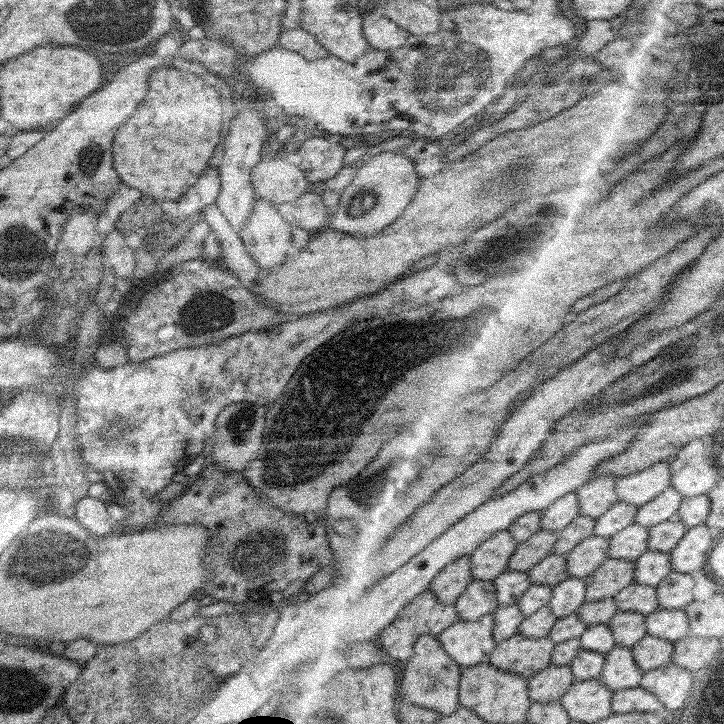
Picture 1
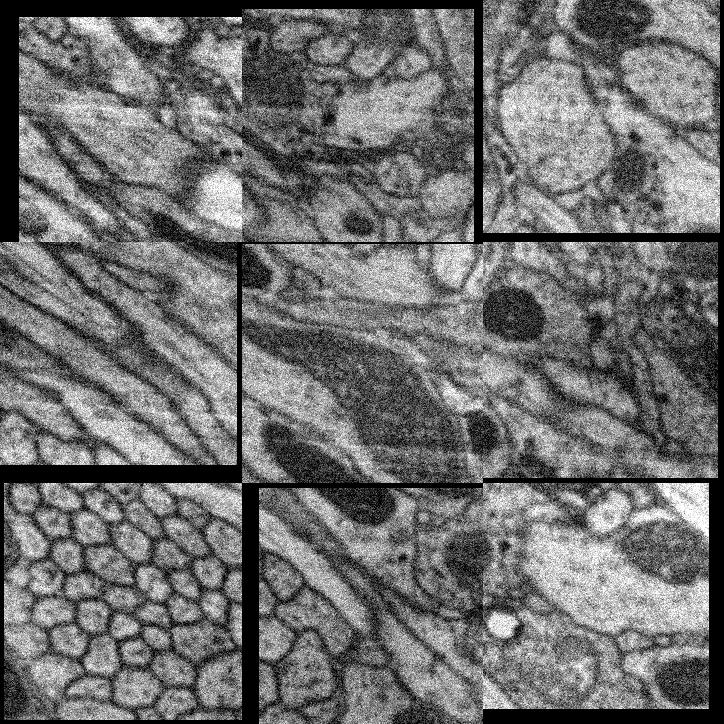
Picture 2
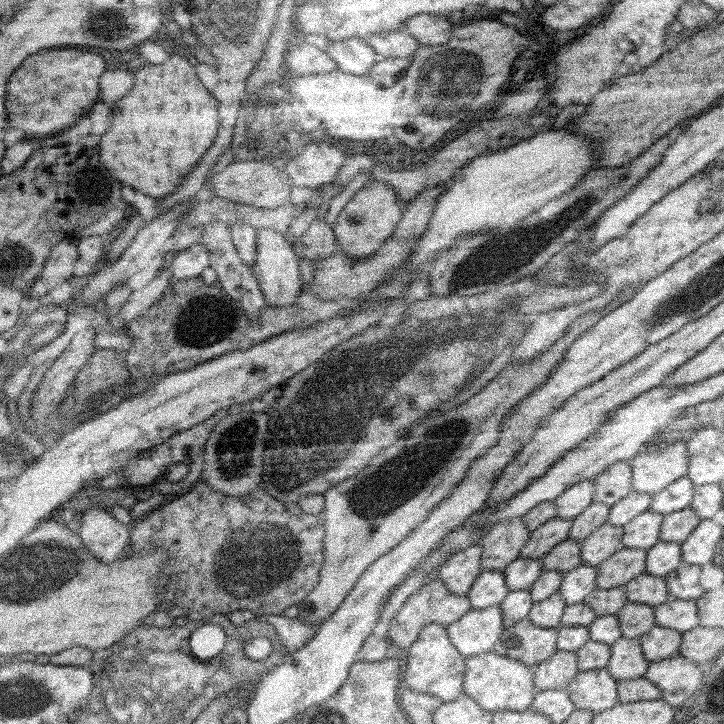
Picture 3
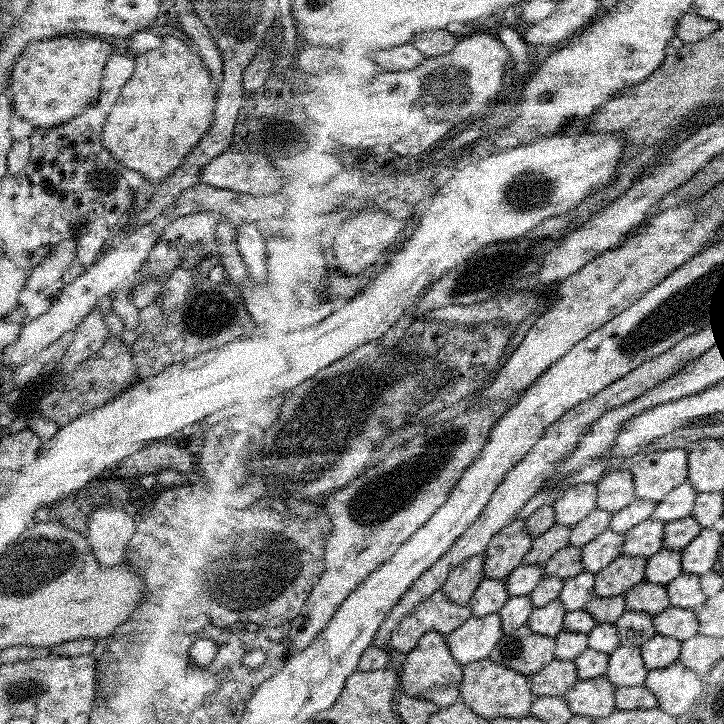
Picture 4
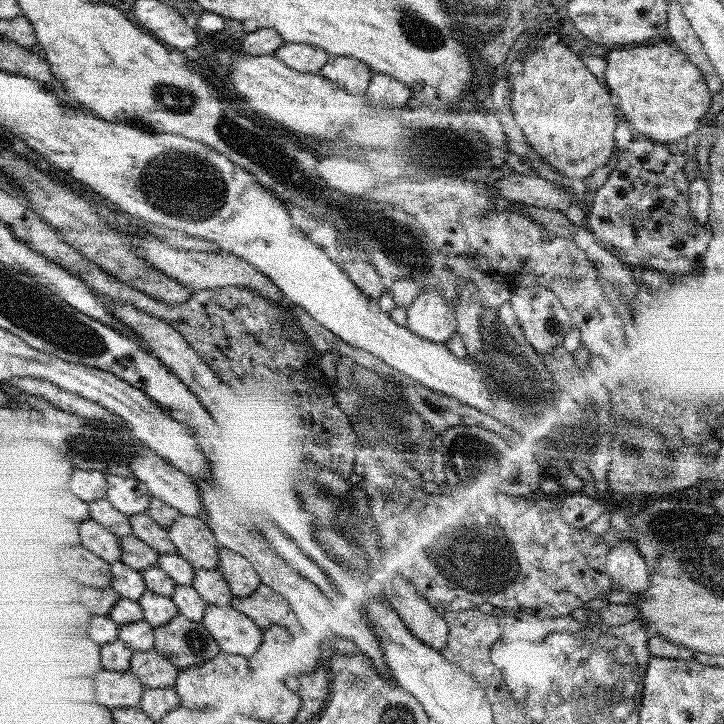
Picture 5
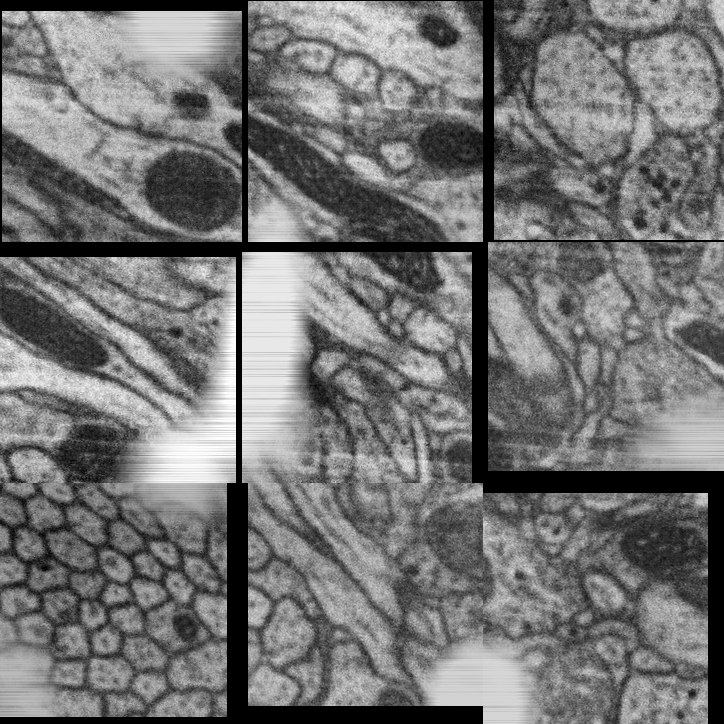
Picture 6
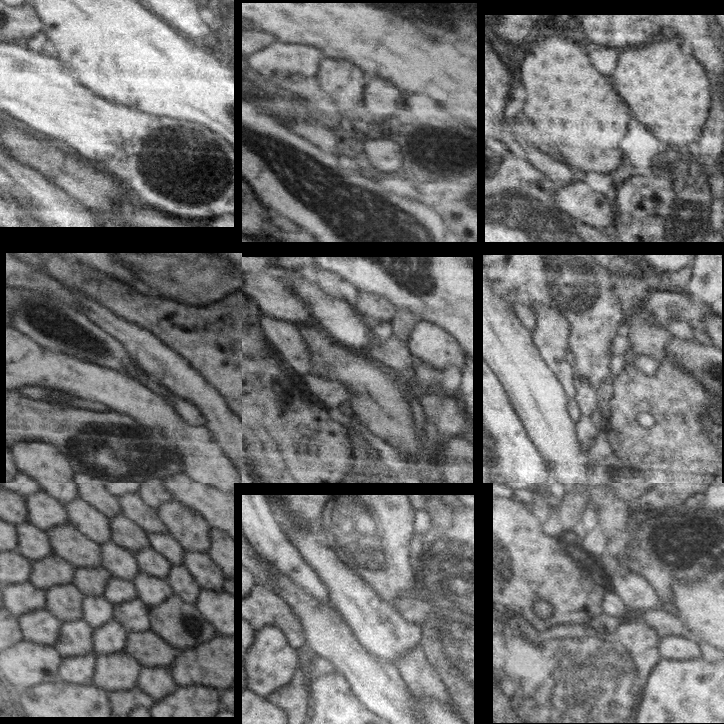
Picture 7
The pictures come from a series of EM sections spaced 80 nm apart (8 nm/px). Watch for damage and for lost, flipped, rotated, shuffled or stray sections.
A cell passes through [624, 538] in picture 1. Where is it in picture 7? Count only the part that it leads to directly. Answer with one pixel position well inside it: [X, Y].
[46, 512]

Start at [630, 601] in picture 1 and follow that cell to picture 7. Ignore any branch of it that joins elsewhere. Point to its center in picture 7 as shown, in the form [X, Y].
[49, 571]

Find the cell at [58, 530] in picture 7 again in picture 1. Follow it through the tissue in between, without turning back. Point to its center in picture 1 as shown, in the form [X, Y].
[612, 574]

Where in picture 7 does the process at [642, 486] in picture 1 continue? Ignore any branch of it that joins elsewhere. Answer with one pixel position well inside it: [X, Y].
[44, 462]

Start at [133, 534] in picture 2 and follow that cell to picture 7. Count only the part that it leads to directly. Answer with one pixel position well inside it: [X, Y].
[87, 518]

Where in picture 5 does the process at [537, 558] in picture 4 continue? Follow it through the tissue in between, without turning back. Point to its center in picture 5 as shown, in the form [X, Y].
[157, 537]

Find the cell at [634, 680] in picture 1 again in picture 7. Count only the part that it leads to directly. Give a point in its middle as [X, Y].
[76, 637]

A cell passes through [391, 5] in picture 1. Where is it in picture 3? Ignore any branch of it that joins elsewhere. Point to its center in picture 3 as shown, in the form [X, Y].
[430, 31]

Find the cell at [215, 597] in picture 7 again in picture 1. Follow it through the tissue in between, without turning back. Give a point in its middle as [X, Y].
[472, 643]

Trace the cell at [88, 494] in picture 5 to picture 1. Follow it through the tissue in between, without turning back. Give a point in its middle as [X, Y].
[594, 498]

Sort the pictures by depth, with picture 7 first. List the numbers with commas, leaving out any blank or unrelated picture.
7, 6, 5, 4, 3, 2, 1

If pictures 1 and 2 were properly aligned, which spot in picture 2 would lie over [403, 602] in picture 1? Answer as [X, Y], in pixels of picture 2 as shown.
[334, 601]

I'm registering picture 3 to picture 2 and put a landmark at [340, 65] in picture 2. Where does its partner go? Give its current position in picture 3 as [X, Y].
[374, 56]

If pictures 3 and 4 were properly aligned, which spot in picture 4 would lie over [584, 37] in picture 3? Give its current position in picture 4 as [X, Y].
[581, 47]

